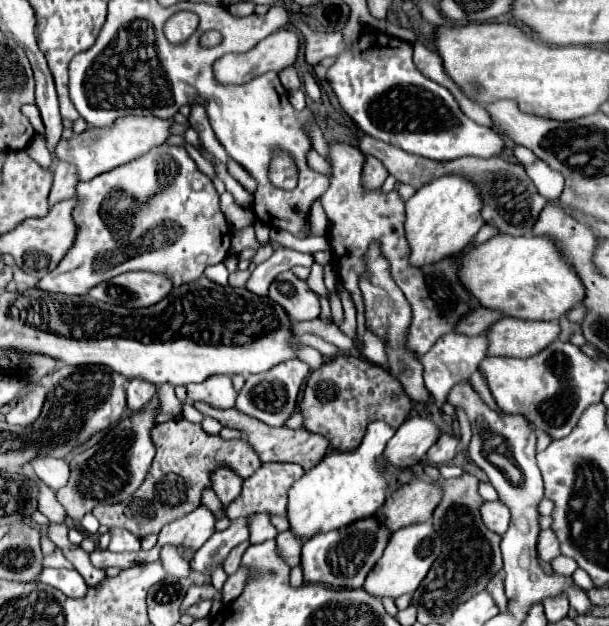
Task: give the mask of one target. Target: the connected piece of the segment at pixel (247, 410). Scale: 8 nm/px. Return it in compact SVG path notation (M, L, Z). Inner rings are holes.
M296 358L296 360L286 360L270 368L268 372L248 376L244 388L238 392L236 408L252 418L262 420L268 426L284 426L286 420L296 412L296 400L298 400L300 388L304 380L308 378L308 374L310 374L310 368L302 364L302 360Z

